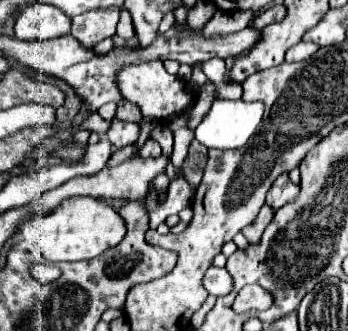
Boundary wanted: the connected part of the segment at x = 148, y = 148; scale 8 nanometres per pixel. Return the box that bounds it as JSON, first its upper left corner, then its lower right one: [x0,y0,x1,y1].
[138,140,162,158]

